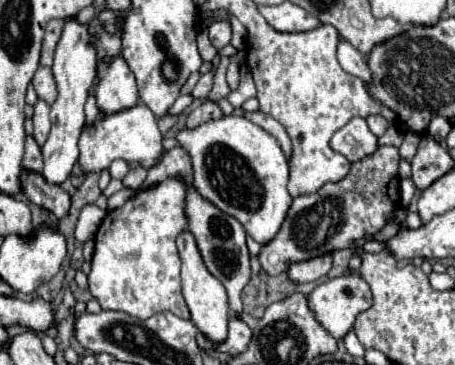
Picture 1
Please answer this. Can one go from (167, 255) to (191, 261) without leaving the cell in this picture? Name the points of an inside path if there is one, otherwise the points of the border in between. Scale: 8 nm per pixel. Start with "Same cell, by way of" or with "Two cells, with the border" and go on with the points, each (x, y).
Two cells, with the border (187, 229), (182, 230), (182, 232), (178, 234), (175, 243), (181, 260), (180, 276), (182, 294), (184, 295), (184, 300), (188, 305), (191, 319)

